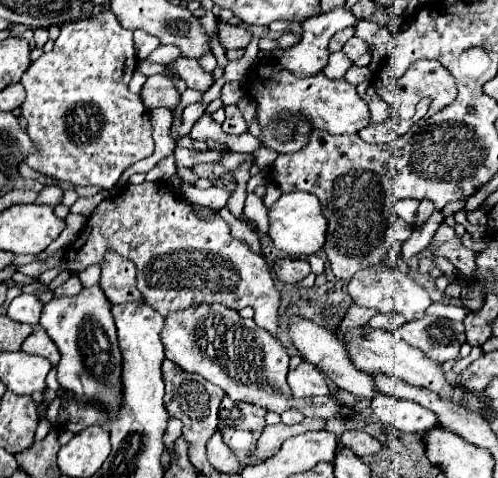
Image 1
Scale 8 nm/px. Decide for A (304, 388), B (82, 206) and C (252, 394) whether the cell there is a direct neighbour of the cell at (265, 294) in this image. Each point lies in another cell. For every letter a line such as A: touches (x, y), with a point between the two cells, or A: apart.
A: apart
B: touches (94, 209)
C: touches (203, 303)

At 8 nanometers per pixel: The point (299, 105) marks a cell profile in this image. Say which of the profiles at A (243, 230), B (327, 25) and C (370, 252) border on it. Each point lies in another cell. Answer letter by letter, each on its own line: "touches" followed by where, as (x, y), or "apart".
A: apart
B: touches (293, 73)
C: touches (334, 133)

